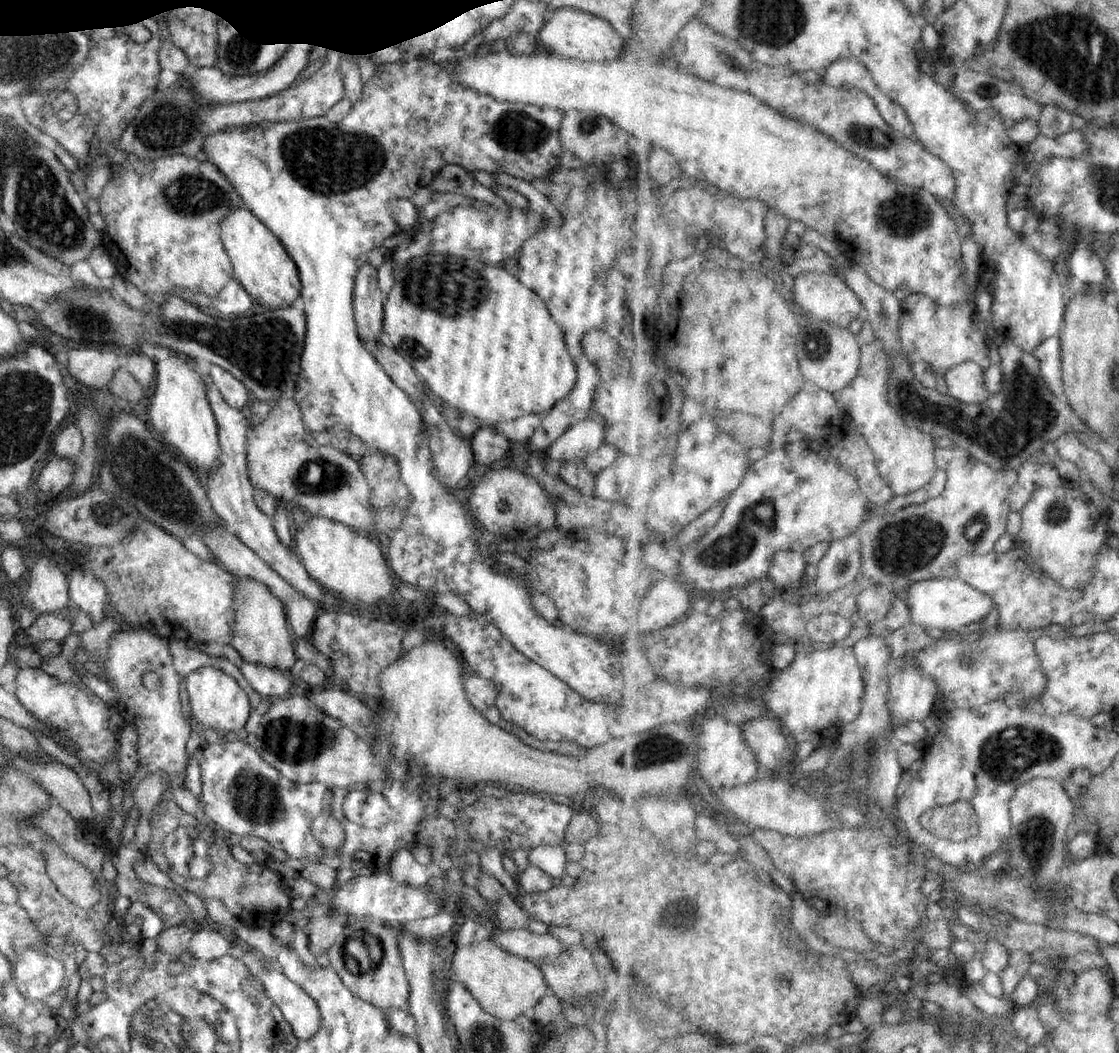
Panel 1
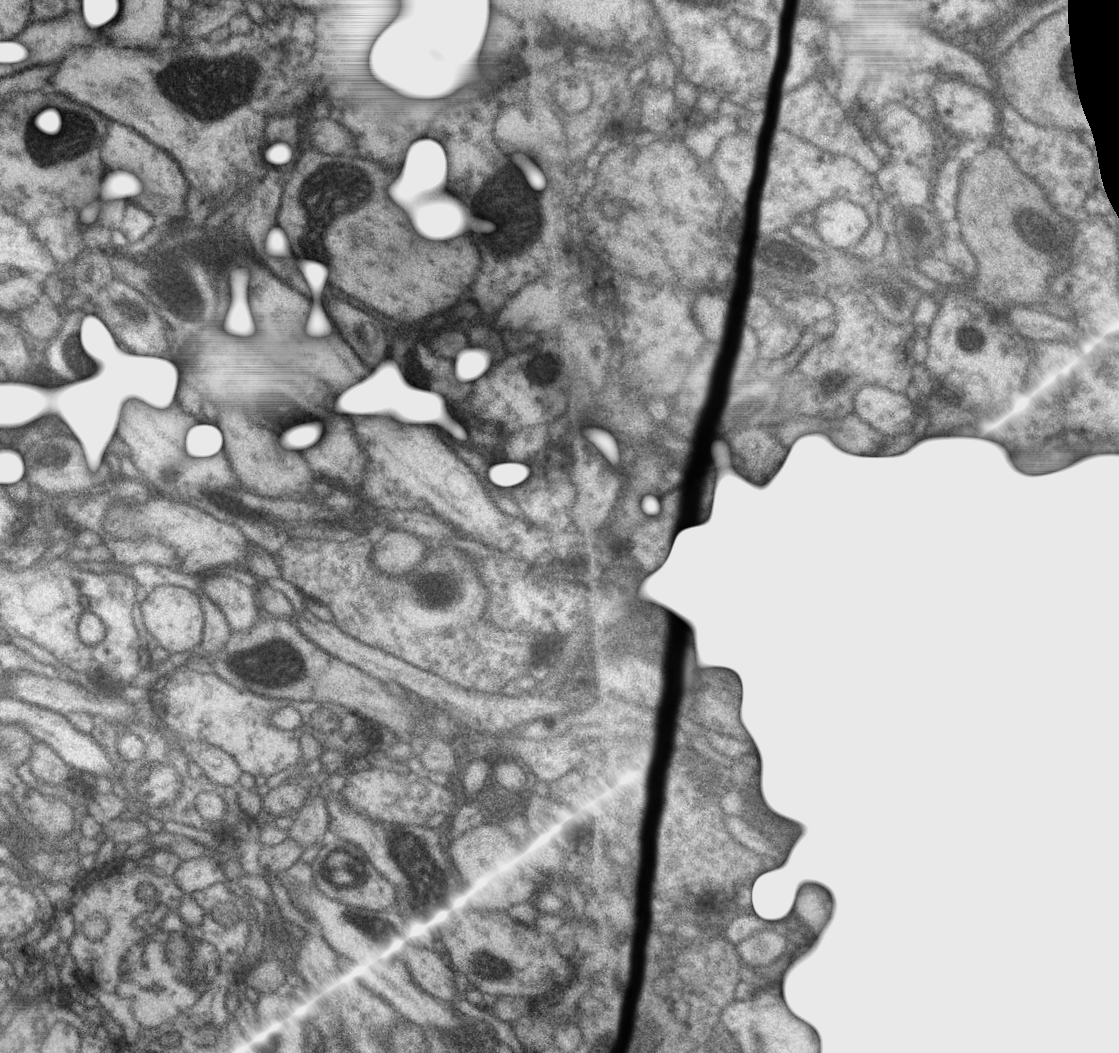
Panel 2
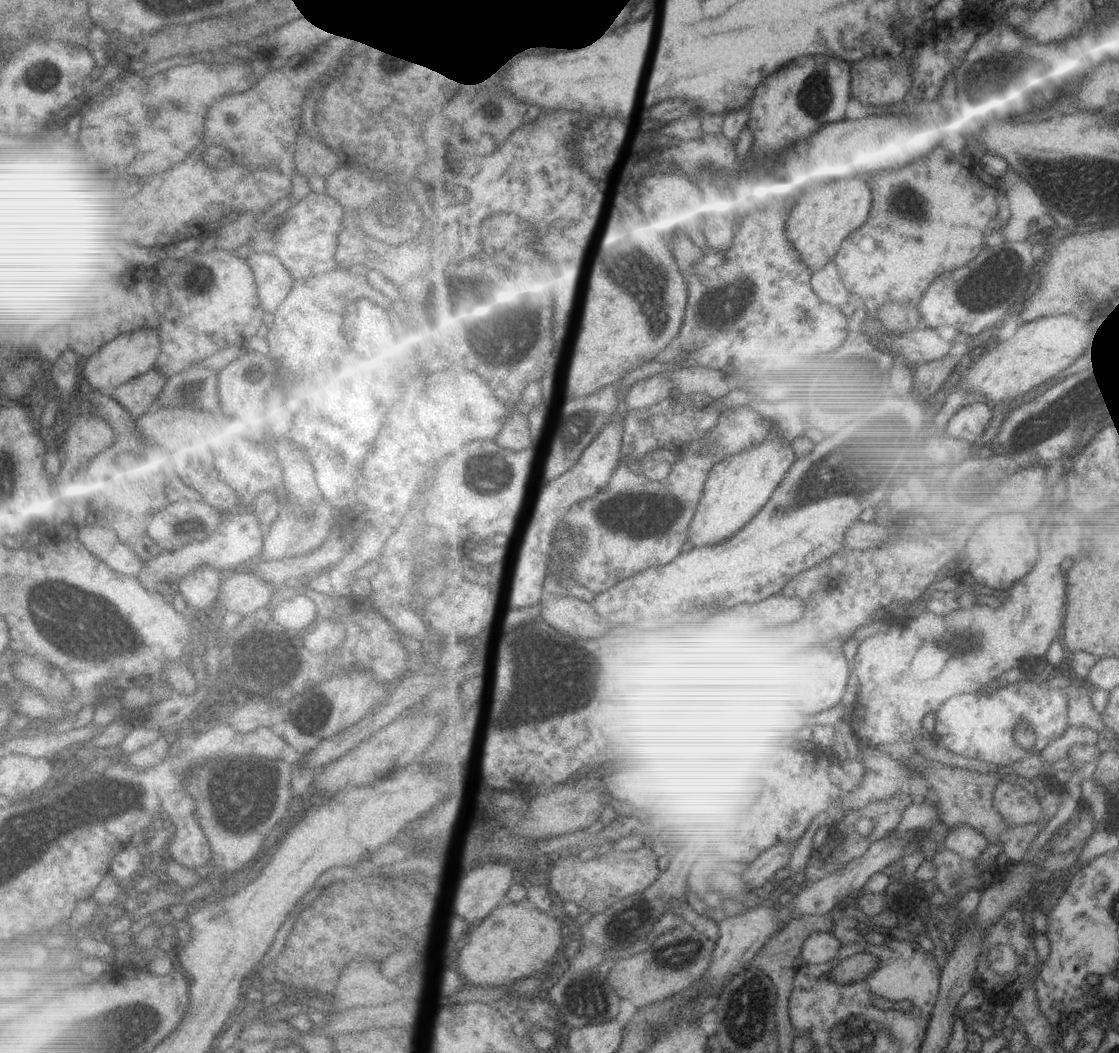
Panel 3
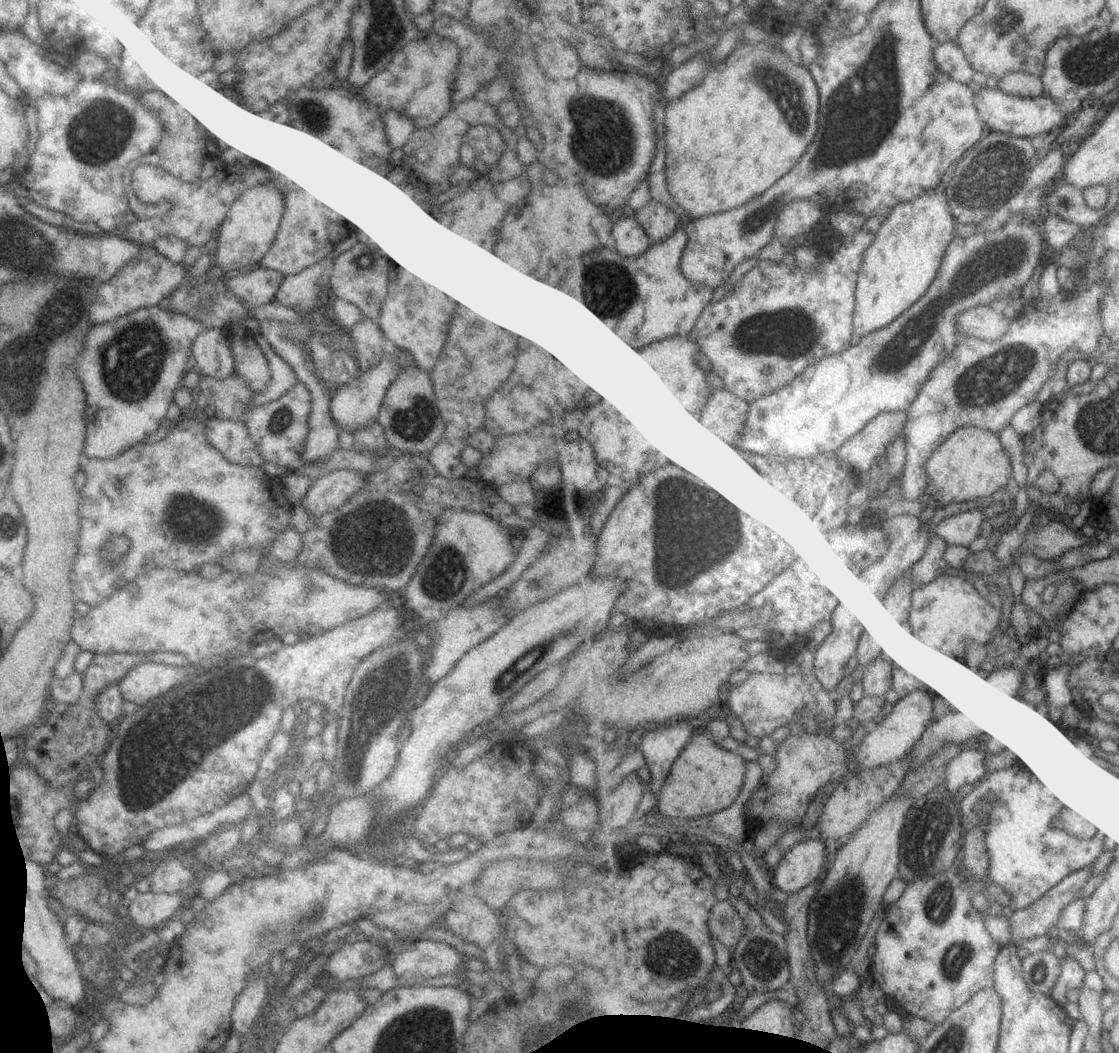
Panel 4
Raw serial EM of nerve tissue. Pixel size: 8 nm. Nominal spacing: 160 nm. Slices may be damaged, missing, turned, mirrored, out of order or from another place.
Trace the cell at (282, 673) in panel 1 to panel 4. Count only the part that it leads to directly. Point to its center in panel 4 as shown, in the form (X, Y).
(963, 528)

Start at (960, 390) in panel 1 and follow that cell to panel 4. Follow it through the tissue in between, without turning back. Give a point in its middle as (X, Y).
(250, 228)

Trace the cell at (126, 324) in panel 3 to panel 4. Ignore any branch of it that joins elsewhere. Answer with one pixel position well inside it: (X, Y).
(197, 209)

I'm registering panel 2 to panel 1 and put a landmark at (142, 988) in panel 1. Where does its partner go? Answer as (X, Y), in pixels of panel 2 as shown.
(120, 925)

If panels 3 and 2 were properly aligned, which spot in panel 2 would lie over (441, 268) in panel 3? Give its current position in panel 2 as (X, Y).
(541, 151)

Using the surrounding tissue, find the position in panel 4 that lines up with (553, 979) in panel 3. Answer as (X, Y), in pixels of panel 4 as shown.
(748, 820)

